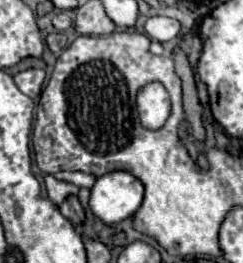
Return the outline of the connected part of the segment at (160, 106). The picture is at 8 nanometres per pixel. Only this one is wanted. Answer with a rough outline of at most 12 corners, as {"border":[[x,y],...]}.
{"border":[[155,81],[137,91],[139,121],[160,129],[169,113],[167,89]]}

